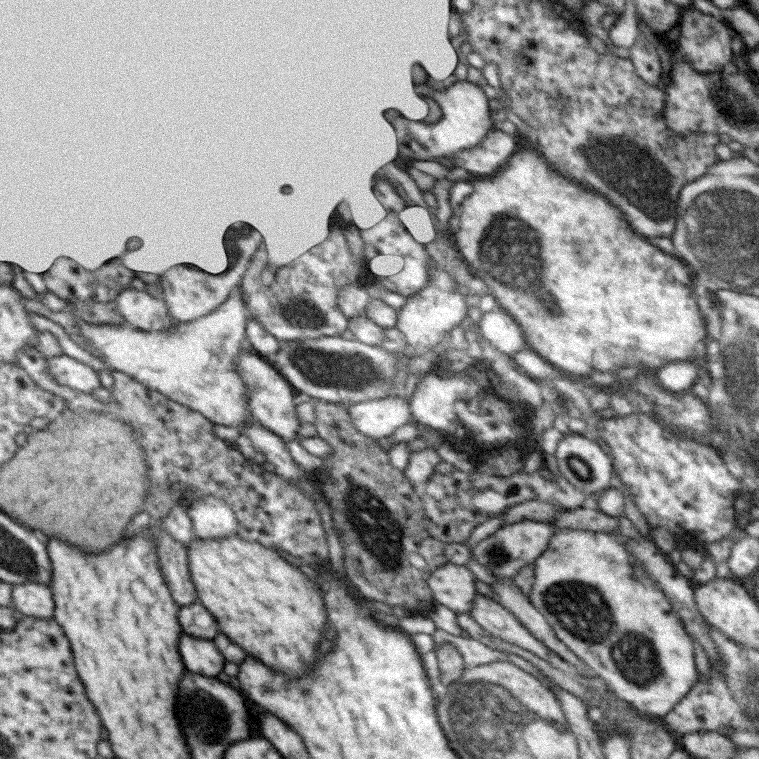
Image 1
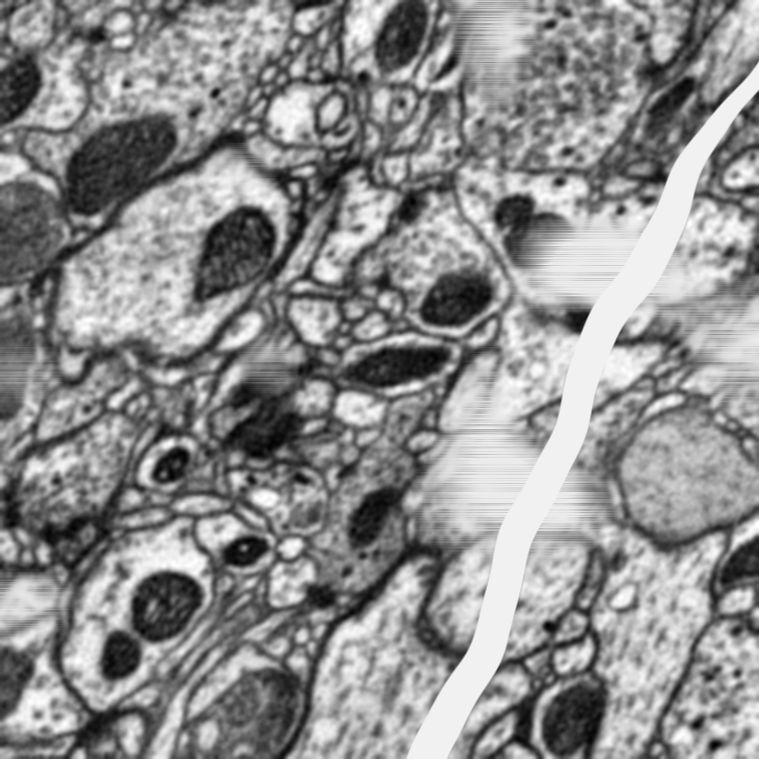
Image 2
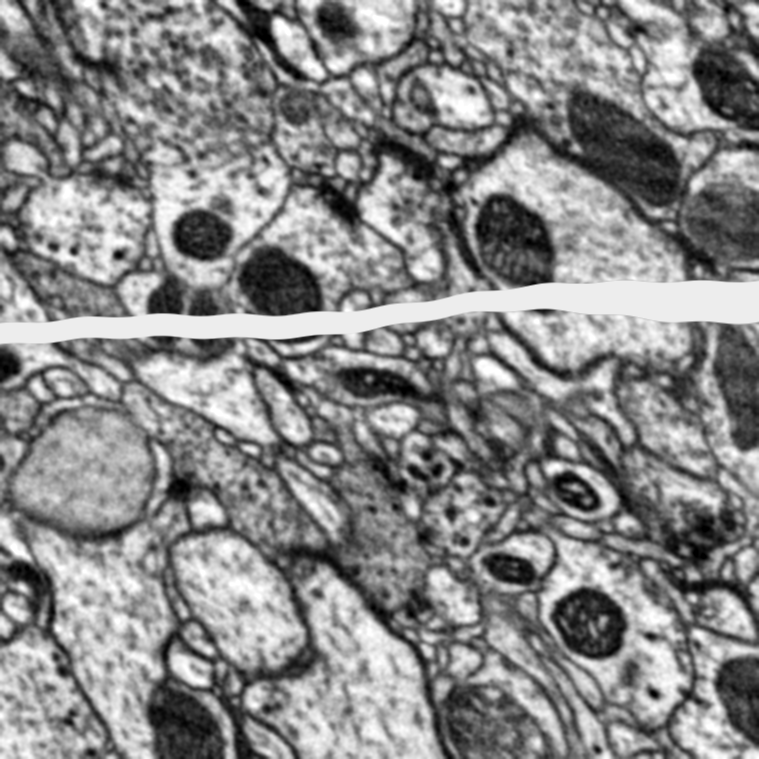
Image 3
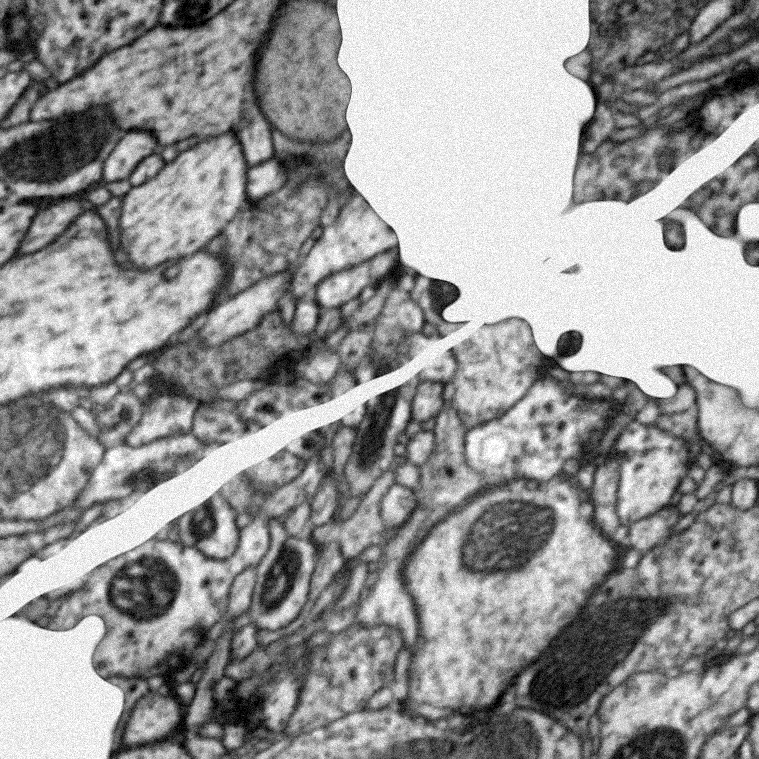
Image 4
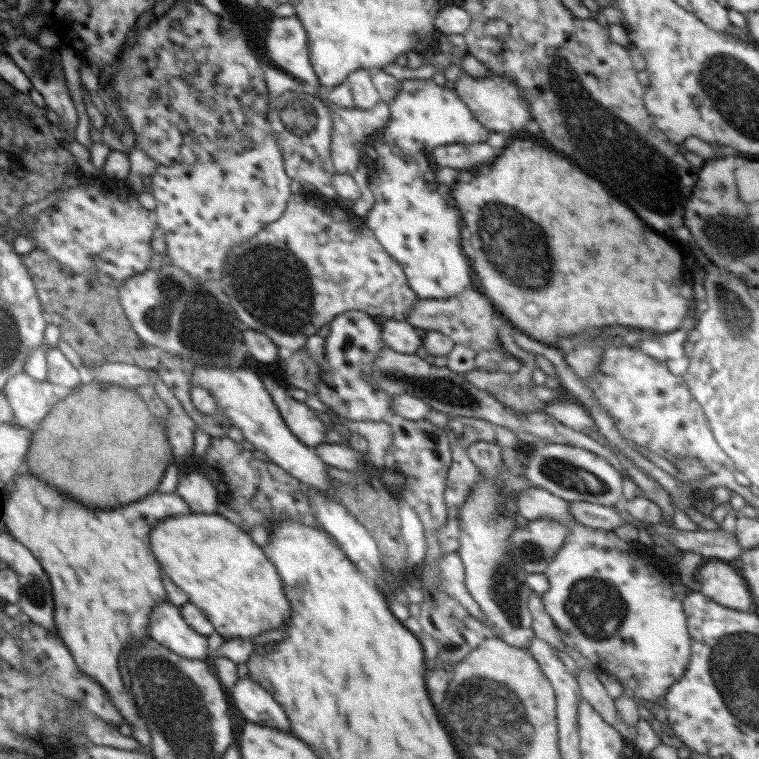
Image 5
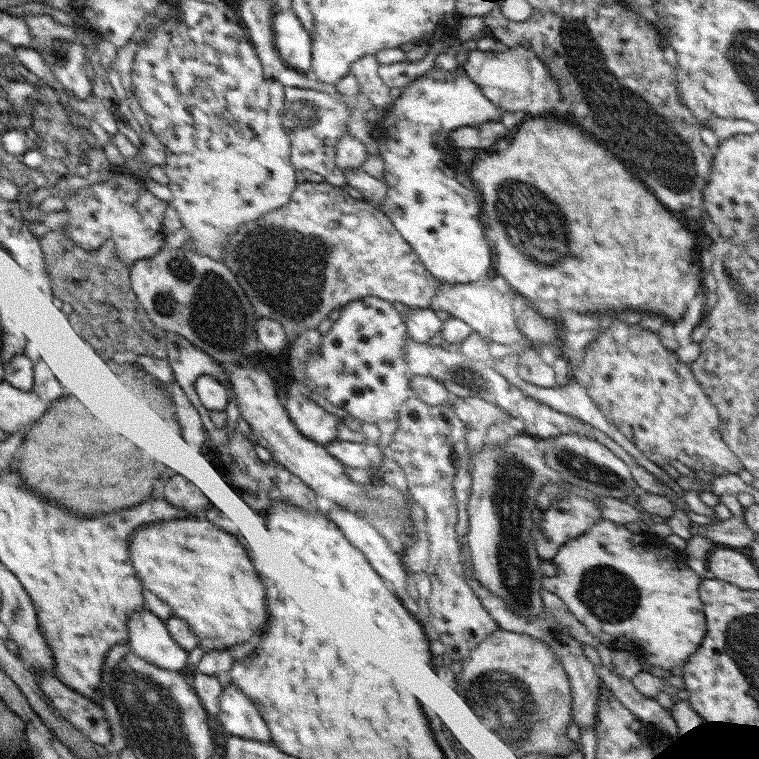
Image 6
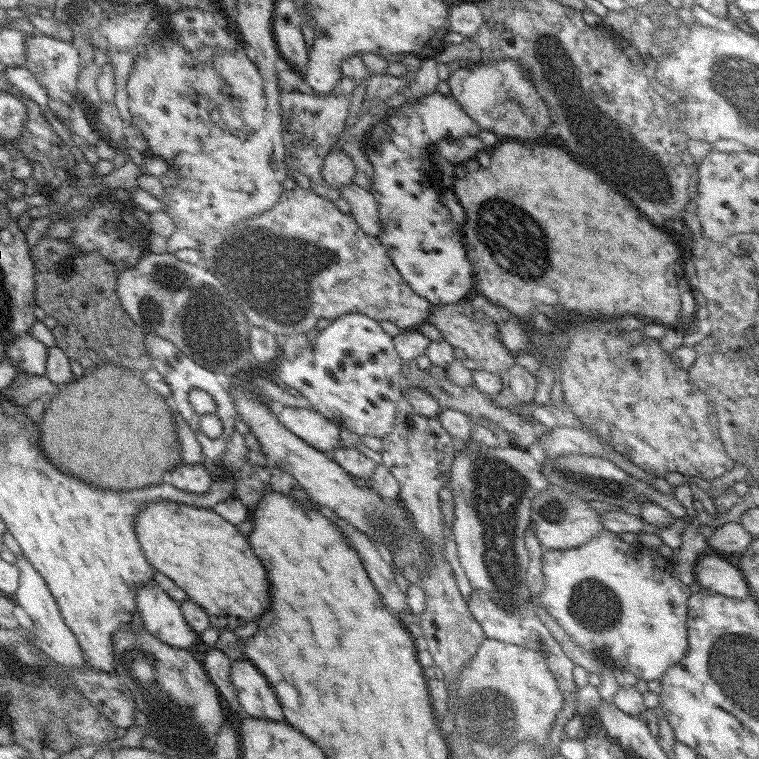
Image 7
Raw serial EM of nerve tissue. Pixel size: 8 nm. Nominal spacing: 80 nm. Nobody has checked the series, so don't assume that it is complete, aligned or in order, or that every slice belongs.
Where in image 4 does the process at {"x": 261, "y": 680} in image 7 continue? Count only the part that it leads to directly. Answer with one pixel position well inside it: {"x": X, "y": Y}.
{"x": 48, "y": 224}

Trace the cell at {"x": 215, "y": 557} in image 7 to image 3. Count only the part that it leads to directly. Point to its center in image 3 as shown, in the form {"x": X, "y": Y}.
{"x": 249, "y": 606}

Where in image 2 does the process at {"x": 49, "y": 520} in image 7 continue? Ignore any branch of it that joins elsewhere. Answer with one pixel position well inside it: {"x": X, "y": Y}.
{"x": 653, "y": 603}

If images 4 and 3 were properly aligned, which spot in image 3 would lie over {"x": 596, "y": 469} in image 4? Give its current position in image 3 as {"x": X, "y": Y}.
{"x": 440, "y": 153}

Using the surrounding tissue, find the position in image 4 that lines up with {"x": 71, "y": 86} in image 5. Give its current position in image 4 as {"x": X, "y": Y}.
{"x": 688, "y": 82}

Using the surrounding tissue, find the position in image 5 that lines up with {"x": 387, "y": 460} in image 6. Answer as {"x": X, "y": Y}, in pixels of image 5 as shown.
{"x": 379, "y": 468}

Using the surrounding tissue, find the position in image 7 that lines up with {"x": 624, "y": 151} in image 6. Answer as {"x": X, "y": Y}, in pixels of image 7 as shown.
{"x": 605, "y": 171}

